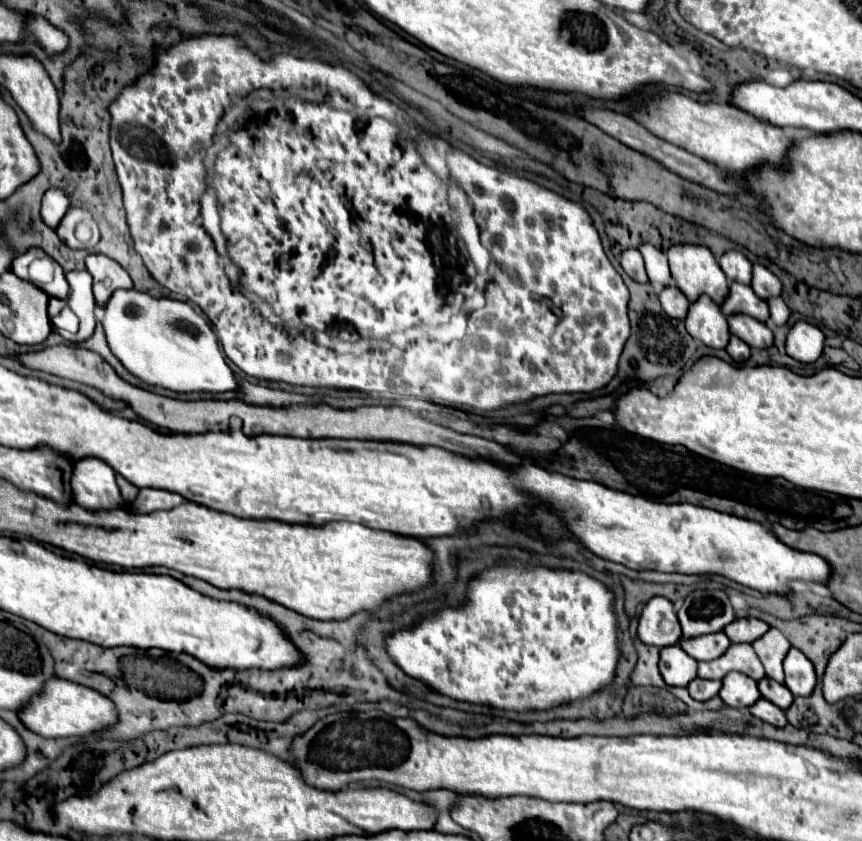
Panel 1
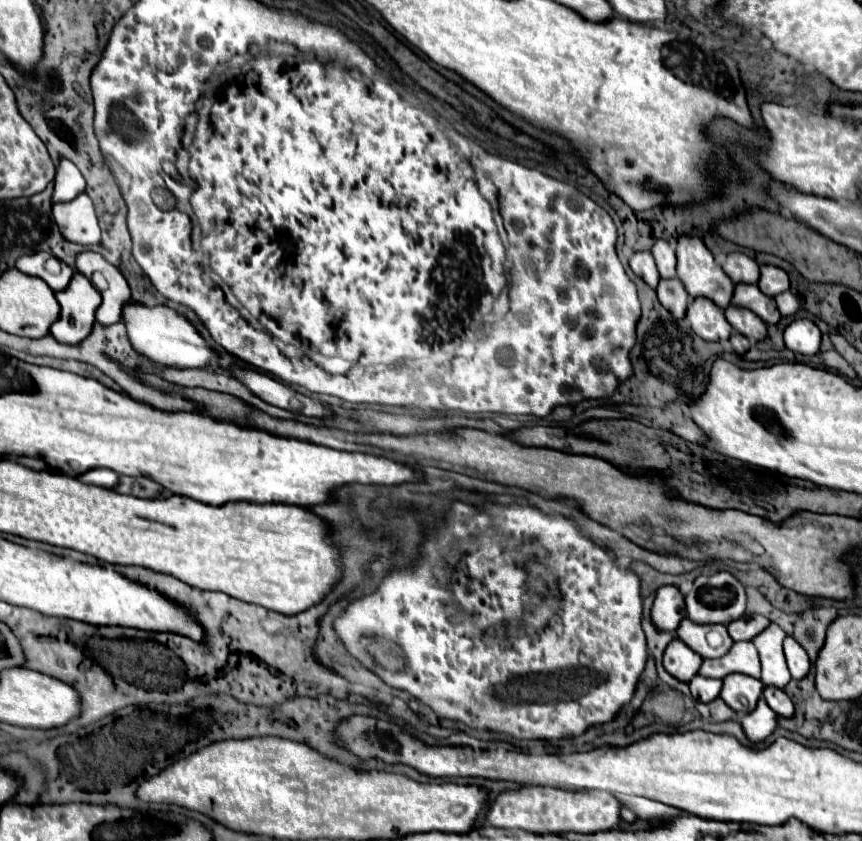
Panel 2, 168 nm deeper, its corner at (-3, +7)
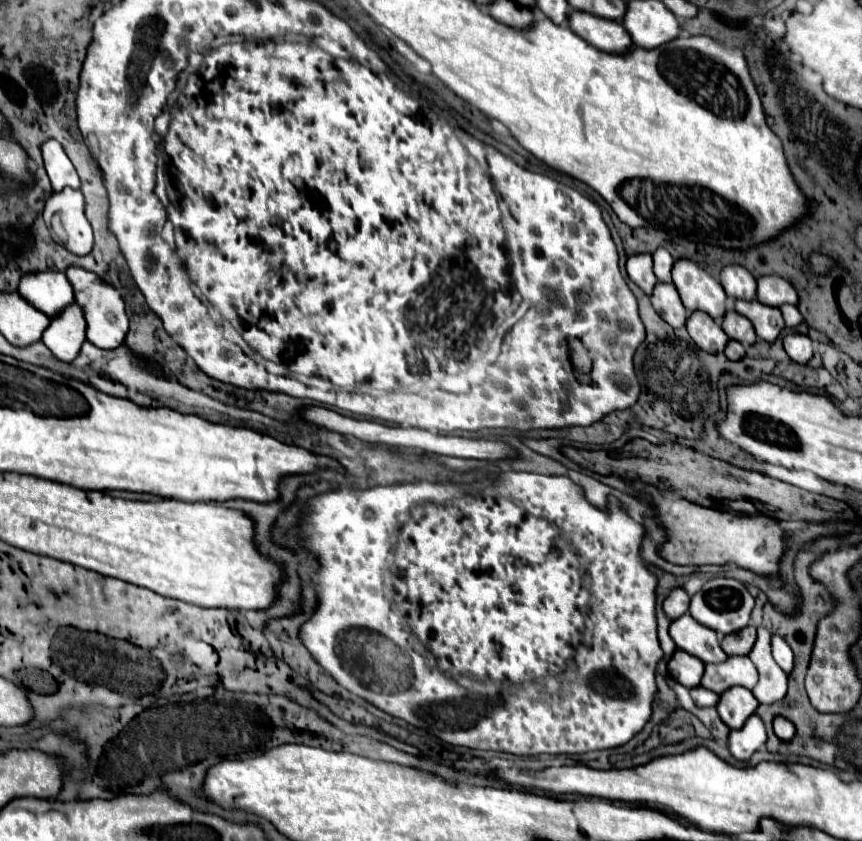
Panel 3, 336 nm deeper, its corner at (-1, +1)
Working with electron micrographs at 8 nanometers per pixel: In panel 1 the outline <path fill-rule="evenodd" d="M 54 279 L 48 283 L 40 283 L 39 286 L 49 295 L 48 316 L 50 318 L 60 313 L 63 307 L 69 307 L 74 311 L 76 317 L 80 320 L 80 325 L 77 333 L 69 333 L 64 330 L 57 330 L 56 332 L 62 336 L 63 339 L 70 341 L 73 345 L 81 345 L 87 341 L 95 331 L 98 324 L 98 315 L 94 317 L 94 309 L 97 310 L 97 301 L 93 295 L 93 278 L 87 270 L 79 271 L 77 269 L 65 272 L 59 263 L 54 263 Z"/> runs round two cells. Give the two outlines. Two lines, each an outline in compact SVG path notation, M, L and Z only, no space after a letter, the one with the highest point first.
M54 263L54 279L48 283L40 283L39 286L44 290L49 298L66 299L70 294L70 285L65 277L65 271L59 263Z
M77 269L65 272L65 277L70 285L70 294L66 299L49 298L48 316L50 318L60 313L63 307L69 307L80 320L77 333L69 333L64 330L56 332L63 339L70 341L73 345L81 345L87 341L95 331L98 324L98 315L94 317L94 309L97 310L97 301L93 295L93 278L87 270Z

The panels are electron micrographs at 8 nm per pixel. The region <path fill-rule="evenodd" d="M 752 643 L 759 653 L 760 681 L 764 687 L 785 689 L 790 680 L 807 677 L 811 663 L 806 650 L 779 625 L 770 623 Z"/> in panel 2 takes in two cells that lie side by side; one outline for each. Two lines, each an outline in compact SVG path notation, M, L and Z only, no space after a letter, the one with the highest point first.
M770 623L761 634L752 640L757 648L761 664L760 681L767 686L785 689L792 680L783 655L783 641L786 632L775 624Z
M786 635L784 638L783 655L792 680L802 680L807 677L811 668L810 658L806 650L791 635Z

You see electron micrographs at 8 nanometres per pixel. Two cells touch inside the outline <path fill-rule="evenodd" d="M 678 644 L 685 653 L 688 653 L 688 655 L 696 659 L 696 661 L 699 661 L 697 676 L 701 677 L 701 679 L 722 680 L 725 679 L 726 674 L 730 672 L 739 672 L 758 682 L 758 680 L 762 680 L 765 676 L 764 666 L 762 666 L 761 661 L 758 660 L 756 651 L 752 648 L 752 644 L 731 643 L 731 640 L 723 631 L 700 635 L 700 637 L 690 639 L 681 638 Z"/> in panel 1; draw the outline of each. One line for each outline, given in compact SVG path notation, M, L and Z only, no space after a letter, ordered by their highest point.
M719 631L719 633L709 633L690 639L681 638L678 644L690 657L696 661L705 662L723 655L726 649L730 647L731 640L726 636L726 633Z
M731 643L723 655L698 664L697 676L706 680L722 680L730 672L739 672L751 679L762 680L765 669L750 643Z

